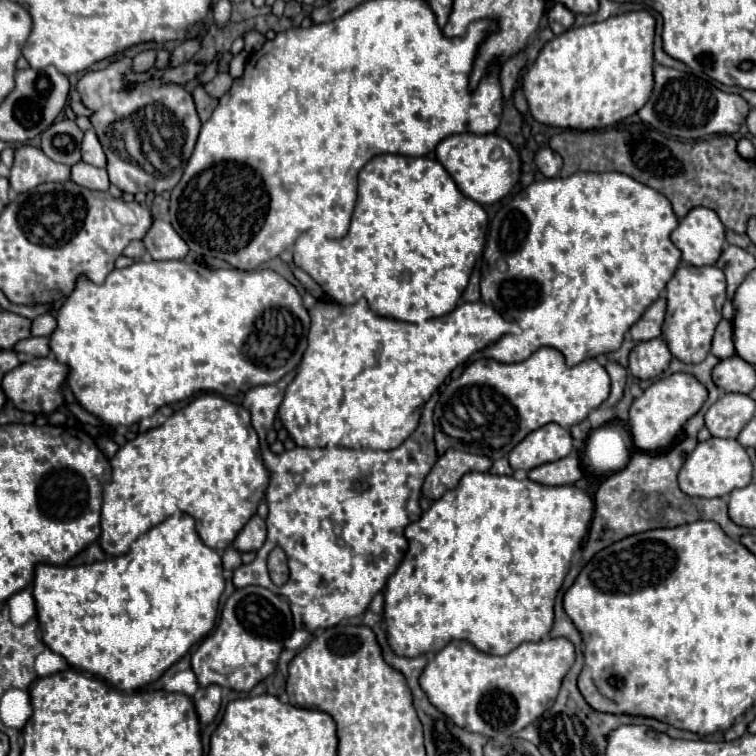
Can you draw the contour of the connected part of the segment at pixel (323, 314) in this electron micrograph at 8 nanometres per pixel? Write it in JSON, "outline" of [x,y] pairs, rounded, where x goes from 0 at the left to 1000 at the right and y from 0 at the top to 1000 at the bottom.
{"outline":[[[435,396],[419,398],[409,409],[409,419],[411,435],[406,443],[406,462],[393,483],[393,496],[377,515],[374,533],[366,544],[390,589],[409,594],[528,591],[549,570],[562,530],[591,501],[591,496],[607,480],[618,478],[676,438],[676,427],[639,398],[612,401],[591,419],[567,422],[554,430],[499,419],[485,409],[483,398],[472,398],[467,403],[451,403]]]}

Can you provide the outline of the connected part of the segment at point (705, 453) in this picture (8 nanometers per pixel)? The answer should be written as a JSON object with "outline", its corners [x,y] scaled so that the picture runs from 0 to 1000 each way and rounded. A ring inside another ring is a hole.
{"outline":[[[940,578],[927,583],[919,597],[906,607],[898,623],[898,647],[911,657],[956,657],[975,644],[985,644],[993,636],[993,610],[972,581],[951,581]]]}

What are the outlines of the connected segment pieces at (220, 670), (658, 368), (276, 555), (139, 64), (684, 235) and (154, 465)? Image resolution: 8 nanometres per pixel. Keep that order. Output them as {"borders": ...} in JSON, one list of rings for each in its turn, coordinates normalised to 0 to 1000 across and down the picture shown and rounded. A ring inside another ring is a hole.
{"borders":[[[[329,774],[313,779],[292,808],[287,832],[274,840],[253,866],[253,885],[261,893],[263,909],[292,906],[308,914],[332,914],[343,901],[366,885],[374,848],[388,837],[382,798],[351,776]]],[[[858,448],[843,454],[832,467],[832,491],[845,501],[872,499],[885,485],[888,464],[877,448]]],[[[364,724],[358,731],[356,731],[356,739],[353,739],[353,750],[356,750],[356,761],[358,761],[358,769],[364,774],[374,774],[380,766],[382,766],[382,753],[380,753],[380,734],[372,724]]],[[[192,65],[192,67],[187,67],[187,70],[179,73],[179,78],[176,78],[176,94],[179,94],[179,97],[187,97],[187,94],[200,91],[202,83],[205,83],[205,78],[208,78],[208,67],[205,67],[205,65]]],[[[919,274],[898,292],[896,303],[888,308],[888,319],[901,332],[901,343],[906,348],[911,348],[917,353],[946,351],[956,332],[956,324],[959,324],[959,300],[943,276]]],[[[284,520],[258,525],[247,538],[231,544],[216,562],[184,573],[176,583],[165,586],[147,604],[149,628],[136,647],[134,671],[134,708],[131,721],[142,734],[163,734],[173,718],[192,702],[216,692],[229,679],[239,676],[258,687],[266,716],[287,729],[308,718],[319,697],[340,676],[356,639],[356,623],[345,610],[340,573],[332,565],[329,544],[319,536],[303,533]]]]}

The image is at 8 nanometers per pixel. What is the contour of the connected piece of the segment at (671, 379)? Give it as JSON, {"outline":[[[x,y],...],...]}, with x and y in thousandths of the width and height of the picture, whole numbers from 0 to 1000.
{"outline":[[[890,493],[858,509],[851,517],[851,522],[837,530],[832,541],[832,565],[840,591],[851,597],[872,597],[882,591],[893,581],[903,560],[927,541],[933,528],[935,528],[933,512],[922,501],[917,501],[917,496],[909,493]]]}

